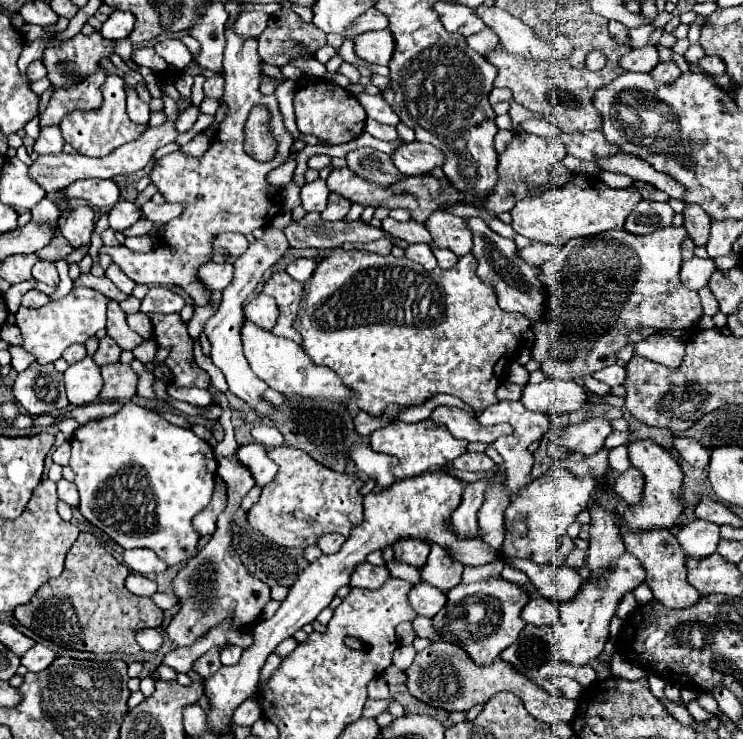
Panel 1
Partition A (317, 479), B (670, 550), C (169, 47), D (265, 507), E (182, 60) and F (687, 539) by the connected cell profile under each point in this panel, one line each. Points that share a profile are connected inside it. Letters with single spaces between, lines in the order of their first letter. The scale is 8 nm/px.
A D
B
C E
F

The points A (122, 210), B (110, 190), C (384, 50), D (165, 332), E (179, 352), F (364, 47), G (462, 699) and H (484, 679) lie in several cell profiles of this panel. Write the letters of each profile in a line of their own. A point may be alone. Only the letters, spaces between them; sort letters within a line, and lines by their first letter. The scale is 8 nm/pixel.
A
B
C F
D E
G H

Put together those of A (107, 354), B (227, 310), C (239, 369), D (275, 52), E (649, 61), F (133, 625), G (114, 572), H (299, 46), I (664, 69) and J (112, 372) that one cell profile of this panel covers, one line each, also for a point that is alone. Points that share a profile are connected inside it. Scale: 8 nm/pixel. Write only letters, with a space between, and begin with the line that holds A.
A
B C
D H
E
F G
I
J

